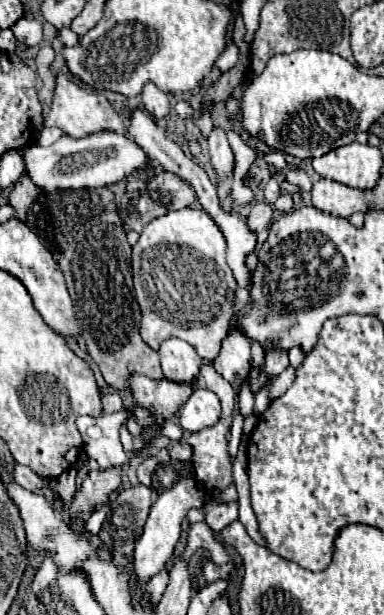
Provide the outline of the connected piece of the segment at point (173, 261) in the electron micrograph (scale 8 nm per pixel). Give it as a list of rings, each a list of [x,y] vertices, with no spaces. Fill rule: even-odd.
[[[179,209],[169,211],[151,223],[147,223],[139,235],[139,241],[133,245],[133,285],[135,297],[139,301],[143,319],[141,319],[141,337],[151,349],[159,349],[163,339],[179,337],[195,347],[199,357],[211,361],[217,357],[221,339],[225,339],[229,331],[229,323],[233,317],[233,299],[237,281],[225,259],[225,237],[219,227],[213,223],[211,215],[203,209]]]

